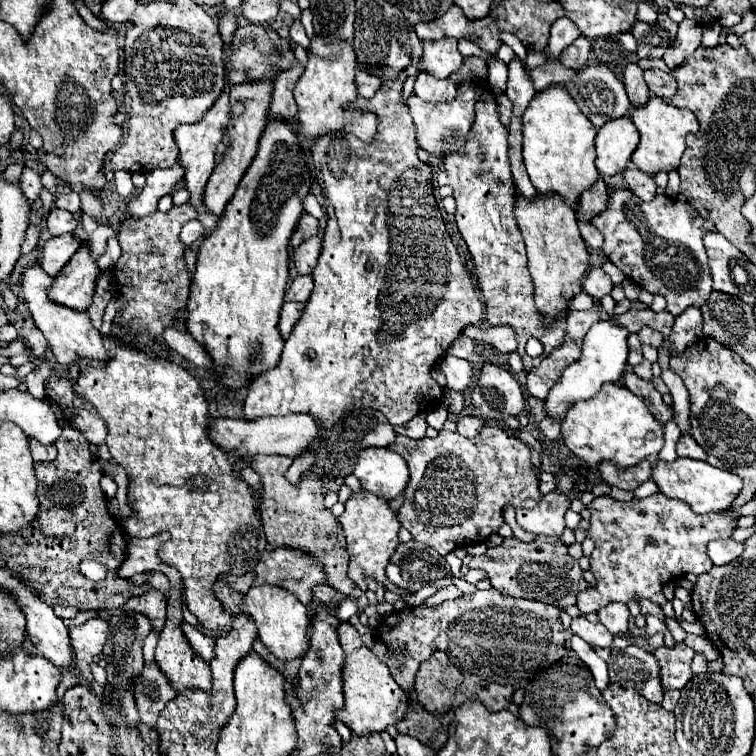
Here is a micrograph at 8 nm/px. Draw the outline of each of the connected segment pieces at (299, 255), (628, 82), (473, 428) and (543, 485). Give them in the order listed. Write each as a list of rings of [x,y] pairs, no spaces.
[[[312,236],[310,240],[302,242],[300,248],[294,250],[296,270],[298,270],[300,274],[312,274],[316,262],[318,262],[320,250],[322,250],[322,238],[320,238],[320,236]]]
[[[628,64],[626,70],[624,70],[624,86],[626,86],[626,92],[628,92],[628,98],[630,98],[630,104],[632,106],[642,106],[648,102],[650,98],[650,90],[644,82],[644,76],[642,76],[642,68],[638,64]]]
[[[460,416],[456,424],[458,424],[458,432],[460,432],[462,436],[466,436],[466,438],[478,436],[480,428],[484,426],[484,424],[480,422],[480,418],[476,418],[476,416]]]
[[[542,472],[542,474],[540,474],[540,492],[542,492],[542,494],[550,494],[550,492],[554,492],[554,490],[556,490],[556,476]]]

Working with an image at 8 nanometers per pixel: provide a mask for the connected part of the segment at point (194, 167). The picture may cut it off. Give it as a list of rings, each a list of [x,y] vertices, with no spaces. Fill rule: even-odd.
[[[228,88],[222,92],[222,96],[216,102],[218,104],[214,104],[214,108],[210,108],[200,122],[178,126],[174,132],[176,146],[178,146],[178,162],[184,168],[184,188],[190,192],[190,200],[204,200],[206,182],[216,166],[216,146],[224,136],[224,130],[228,124],[228,114],[230,114]]]

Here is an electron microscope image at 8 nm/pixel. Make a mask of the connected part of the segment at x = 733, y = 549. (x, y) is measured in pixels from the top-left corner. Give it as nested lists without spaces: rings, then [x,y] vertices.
[[[732,538],[728,540],[716,540],[708,544],[708,558],[712,560],[714,566],[724,566],[730,564],[732,560],[736,560],[744,550],[744,544],[734,542]]]

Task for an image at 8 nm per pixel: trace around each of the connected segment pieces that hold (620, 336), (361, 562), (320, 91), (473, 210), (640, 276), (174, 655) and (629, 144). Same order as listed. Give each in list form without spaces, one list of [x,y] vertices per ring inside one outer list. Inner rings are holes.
[[[600,320],[588,330],[582,346],[582,356],[562,372],[560,380],[550,388],[544,400],[544,412],[548,418],[560,422],[562,418],[566,418],[566,412],[574,406],[574,402],[594,398],[604,382],[618,382],[618,378],[626,370],[626,356],[628,356],[626,336],[628,332],[612,324],[610,320]]]
[[[352,492],[350,500],[346,502],[346,512],[338,518],[340,526],[344,530],[344,540],[346,540],[346,550],[350,554],[350,568],[348,576],[362,588],[366,590],[364,576],[376,578],[378,582],[388,582],[384,568],[390,562],[394,548],[400,544],[398,532],[402,528],[396,512],[390,508],[390,502],[382,496],[374,496],[372,492]]]
[[[312,36],[306,70],[294,88],[300,132],[306,138],[316,138],[328,132],[348,130],[364,142],[374,140],[376,126],[378,126],[376,116],[354,108],[354,100],[358,94],[354,86],[356,70],[358,70],[358,62],[354,60],[354,46],[350,42],[342,40],[342,44],[326,44],[322,36]]]
[[[484,86],[484,96],[480,96],[474,112],[474,124],[462,152],[444,156],[444,170],[448,172],[450,186],[456,198],[456,226],[468,244],[468,250],[474,258],[474,270],[478,286],[482,290],[486,322],[510,324],[516,330],[518,352],[522,356],[526,372],[536,368],[554,348],[562,346],[566,330],[544,330],[544,316],[538,314],[534,306],[534,282],[528,270],[526,248],[516,226],[512,208],[514,208],[514,180],[508,162],[508,128],[500,122],[496,94]],[[536,336],[544,344],[544,354],[530,358],[524,352],[527,340]]]
[[[628,188],[614,190],[608,198],[606,210],[590,220],[604,236],[604,254],[614,262],[630,280],[650,294],[666,298],[666,310],[674,316],[682,314],[688,306],[702,306],[712,292],[708,256],[702,236],[714,228],[710,220],[702,218],[684,200],[656,194],[654,200],[644,202]]]
[[[166,566],[164,574],[170,580],[170,594],[168,594],[168,618],[166,624],[160,632],[160,640],[156,646],[156,662],[160,664],[160,670],[166,674],[166,678],[170,680],[170,684],[174,684],[174,688],[178,692],[186,690],[186,688],[202,688],[202,690],[210,690],[210,666],[206,660],[202,660],[192,648],[190,642],[186,640],[186,636],[182,636],[182,576],[172,570],[170,566]]]
[[[624,116],[606,122],[596,136],[596,168],[602,176],[622,172],[638,146],[640,136],[636,126]]]

